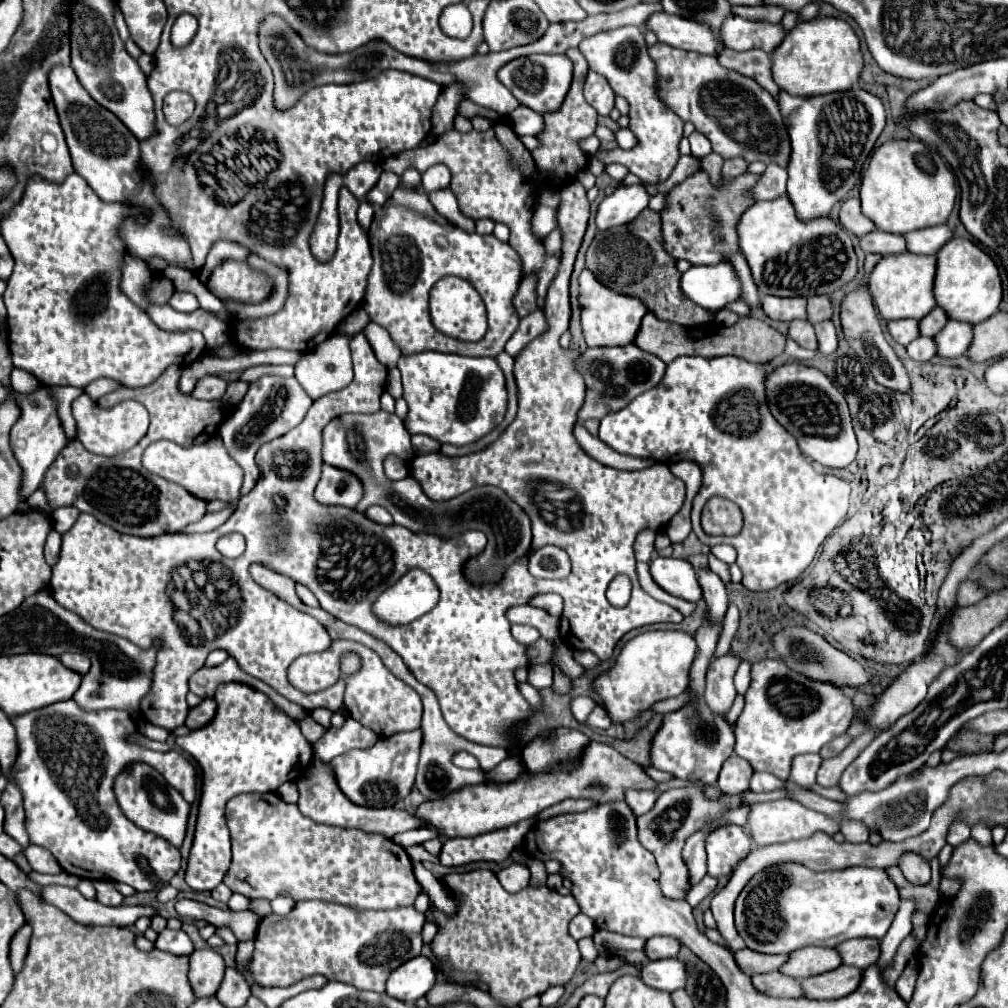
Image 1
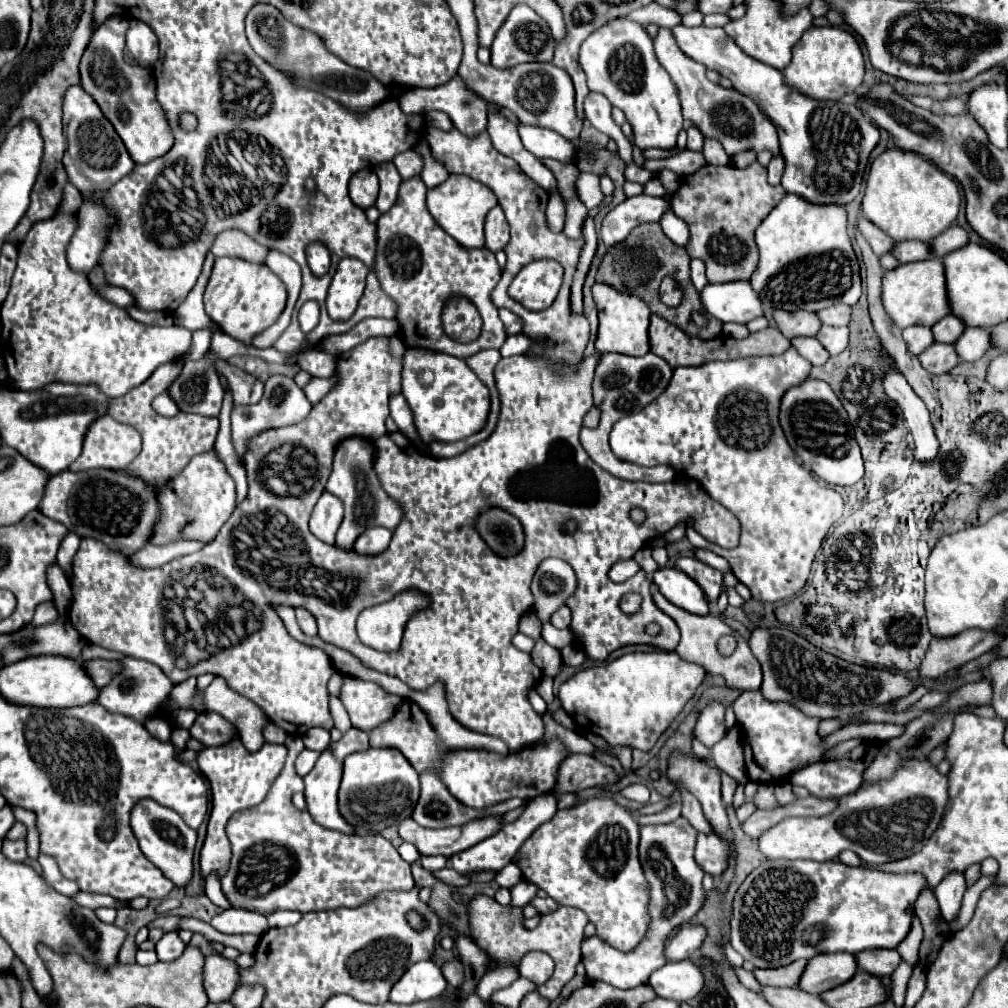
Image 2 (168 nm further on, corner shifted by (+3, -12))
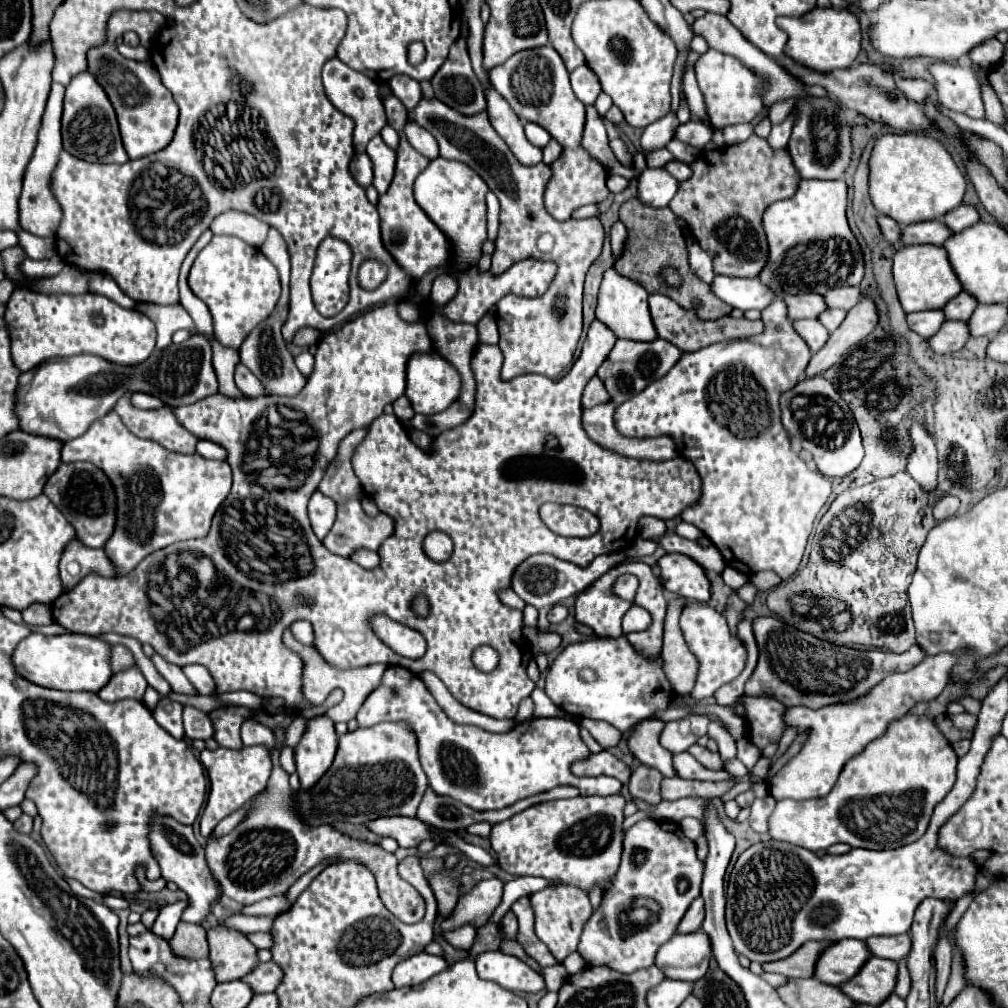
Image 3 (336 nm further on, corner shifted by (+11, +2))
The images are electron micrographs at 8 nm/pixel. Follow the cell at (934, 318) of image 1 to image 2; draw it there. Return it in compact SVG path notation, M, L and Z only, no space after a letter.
M948 314L948 316L944 316L940 322L936 322L936 324L932 326L934 340L936 340L936 342L944 342L944 344L952 344L952 342L962 334L964 328L966 328L966 326L962 324L960 318Z

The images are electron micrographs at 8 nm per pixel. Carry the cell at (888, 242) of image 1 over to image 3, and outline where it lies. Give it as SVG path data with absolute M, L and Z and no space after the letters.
M942 220L918 222L902 228L902 242L904 244L934 244L942 246L952 236L952 230Z

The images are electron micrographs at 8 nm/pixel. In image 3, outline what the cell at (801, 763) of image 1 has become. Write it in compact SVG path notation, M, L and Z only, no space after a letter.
M956 654L928 656L918 666L902 674L890 674L890 678L884 678L878 686L874 686L872 690L868 690L856 700L830 704L818 710L810 710L802 706L788 708L784 714L786 728L788 724L810 724L808 726L810 732L800 752L794 758L790 758L770 780L770 788L768 788L770 796L774 800L784 800L784 798L810 800L810 798L826 796L836 784L836 778L840 776L844 764L852 756L860 754L866 742L872 742L874 738L882 736L886 726L892 720L898 720L900 716L908 714L908 710L914 704L930 702L944 690L954 662L956 662Z

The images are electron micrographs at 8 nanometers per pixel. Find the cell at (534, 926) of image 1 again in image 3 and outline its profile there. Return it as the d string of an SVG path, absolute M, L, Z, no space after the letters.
M552 886L532 894L532 908L536 914L536 936L550 948L558 962L562 962L570 952L578 948L584 924L592 916L588 894L576 886Z

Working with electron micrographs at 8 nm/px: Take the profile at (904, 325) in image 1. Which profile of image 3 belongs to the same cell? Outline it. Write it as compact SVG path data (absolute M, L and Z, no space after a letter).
M926 310L926 312L912 312L912 314L908 314L908 326L914 332L918 332L920 336L924 336L924 338L934 336L940 330L944 320L946 318L944 318L942 310Z

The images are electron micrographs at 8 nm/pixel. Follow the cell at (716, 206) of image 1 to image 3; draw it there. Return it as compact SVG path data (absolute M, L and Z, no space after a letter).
M752 134L752 136L750 136L748 140L744 140L744 142L736 142L736 144L732 144L732 146L724 146L724 148L718 148L718 150L712 150L712 152L702 152L702 154L698 154L696 162L692 164L692 170L694 170L692 178L686 180L686 182L682 182L678 194L672 198L670 210L688 224L690 234L696 238L696 242L700 244L700 248L712 258L712 262L714 262L714 272L716 272L716 274L740 276L740 278L754 278L754 276L758 276L758 274L762 272L762 266L766 266L766 254L768 254L768 242L766 242L766 234L764 234L764 230L762 230L762 214L764 214L764 210L766 210L770 204L774 204L774 202L778 202L778 200L784 200L784 198L790 198L790 196L798 190L798 182L802 180L800 174L798 174L798 170L794 170L790 152L788 152L788 150L770 150L770 144L768 144L764 138L758 138L756 134Z

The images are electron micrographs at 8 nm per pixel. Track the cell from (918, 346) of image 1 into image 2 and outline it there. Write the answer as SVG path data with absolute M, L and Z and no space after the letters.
M932 344L926 348L926 352L918 354L918 360L922 368L926 368L930 374L944 374L950 372L958 364L958 356L954 352L952 344Z

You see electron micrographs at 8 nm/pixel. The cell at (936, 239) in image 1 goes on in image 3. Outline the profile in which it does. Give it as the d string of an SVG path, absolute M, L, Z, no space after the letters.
M958 206L954 210L950 210L946 216L944 216L944 222L946 226L952 230L952 232L962 232L964 228L976 224L980 220L980 214L974 206Z

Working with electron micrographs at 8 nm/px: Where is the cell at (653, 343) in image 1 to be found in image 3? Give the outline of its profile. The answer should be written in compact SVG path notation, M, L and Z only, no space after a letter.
M652 294L650 296L650 314L654 320L654 326L658 330L658 336L676 344L680 350L684 352L694 352L698 348L716 344L716 342L724 342L724 340L736 340L736 338L750 338L756 336L764 330L762 320L746 320L746 318L732 318L732 316L724 316L718 320L700 320L694 312L690 310L682 310L674 300L662 296L662 294Z

